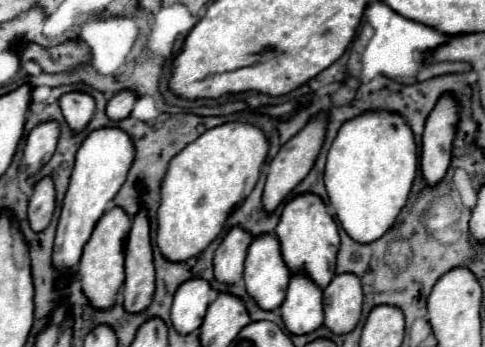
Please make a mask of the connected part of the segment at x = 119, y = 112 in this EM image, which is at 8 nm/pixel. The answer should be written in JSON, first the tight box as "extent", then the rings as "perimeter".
{"extent":[106,91,136,123],"perimeter":[[[120,91],[120,93],[112,95],[112,99],[106,105],[108,119],[114,121],[114,123],[126,119],[132,113],[134,103],[136,103],[136,95],[132,91]]]}

